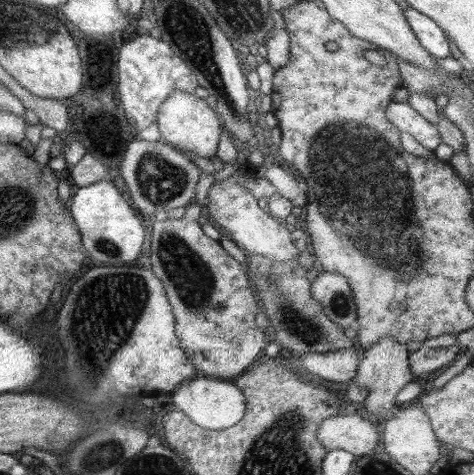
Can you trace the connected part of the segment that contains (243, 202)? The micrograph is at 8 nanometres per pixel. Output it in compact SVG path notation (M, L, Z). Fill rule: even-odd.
M234 177L224 179L220 183L212 183L207 192L209 221L230 234L230 238L244 253L252 253L272 261L286 262L299 255L298 249L292 245L288 231L283 222L272 217L266 209L258 207L255 197L236 183Z

